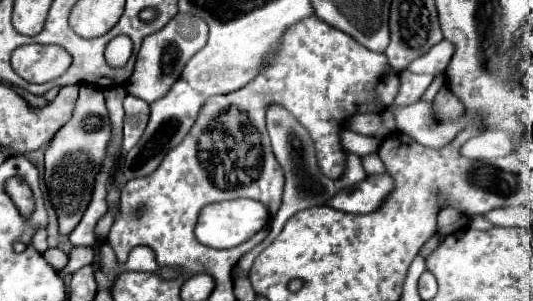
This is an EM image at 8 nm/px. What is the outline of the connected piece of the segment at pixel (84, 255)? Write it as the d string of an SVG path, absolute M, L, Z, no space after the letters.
M73 247L71 253L69 253L69 263L67 263L67 267L65 267L59 275L65 277L67 273L75 273L75 271L79 271L81 267L91 265L94 256L95 253L92 247Z

